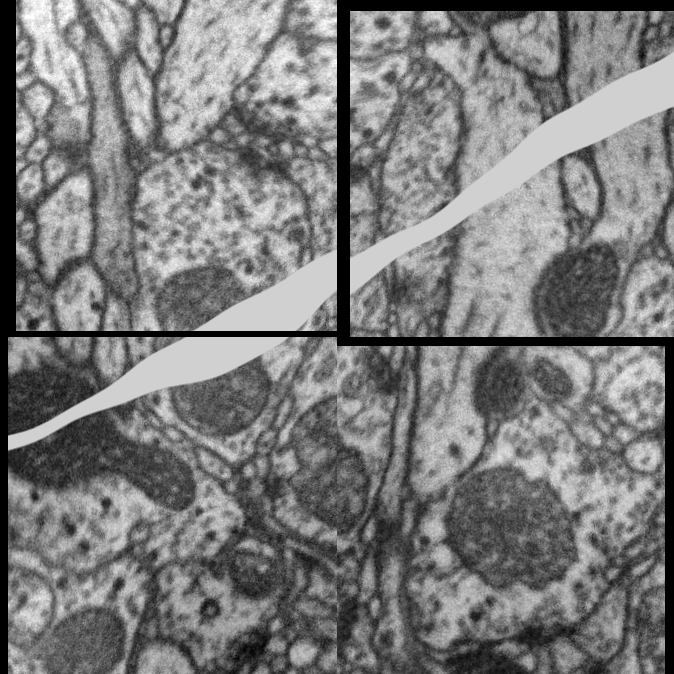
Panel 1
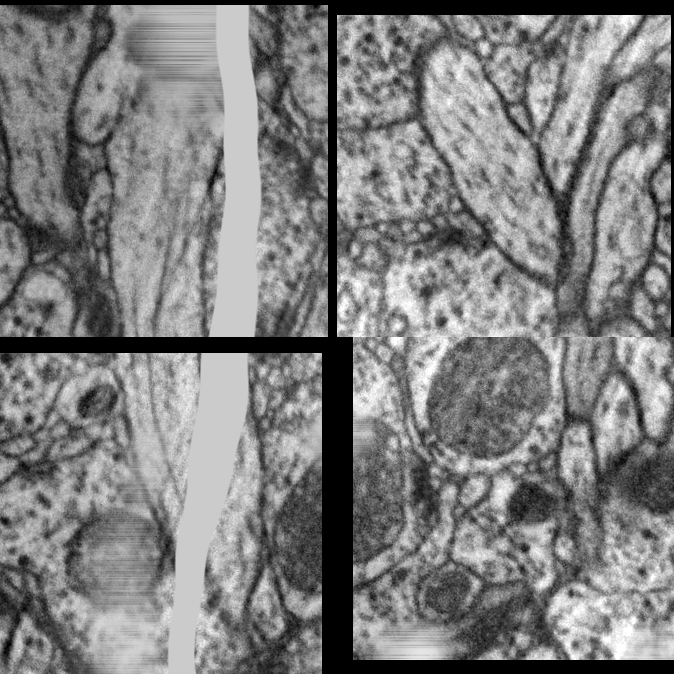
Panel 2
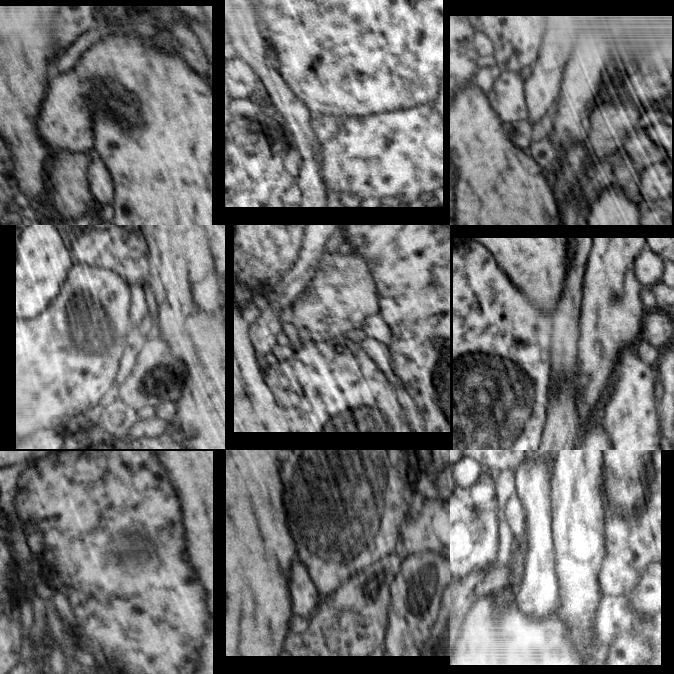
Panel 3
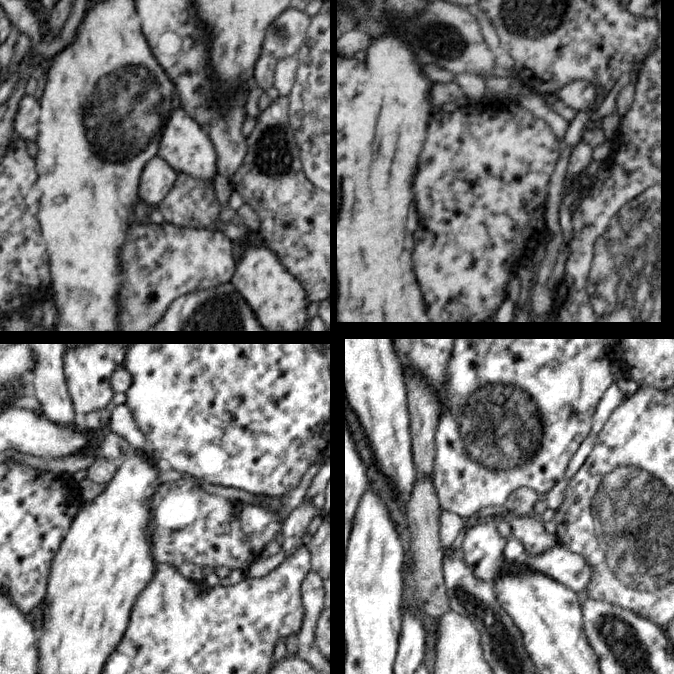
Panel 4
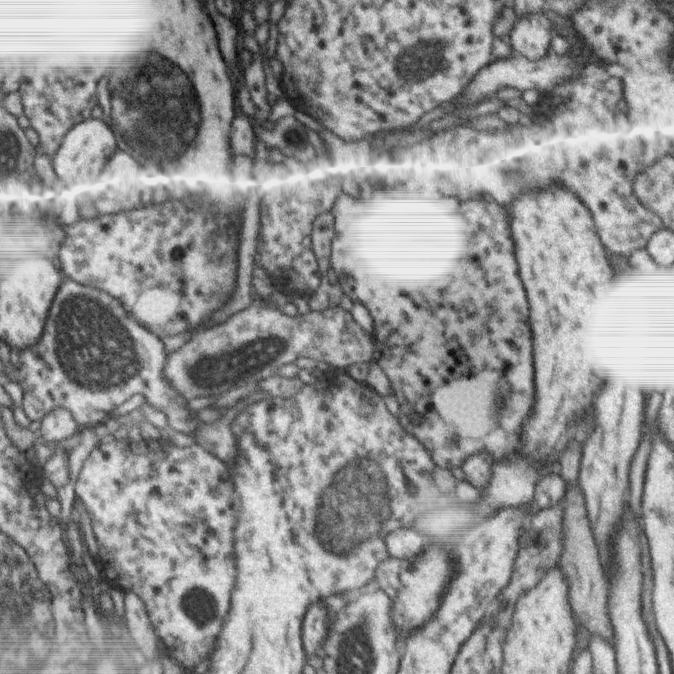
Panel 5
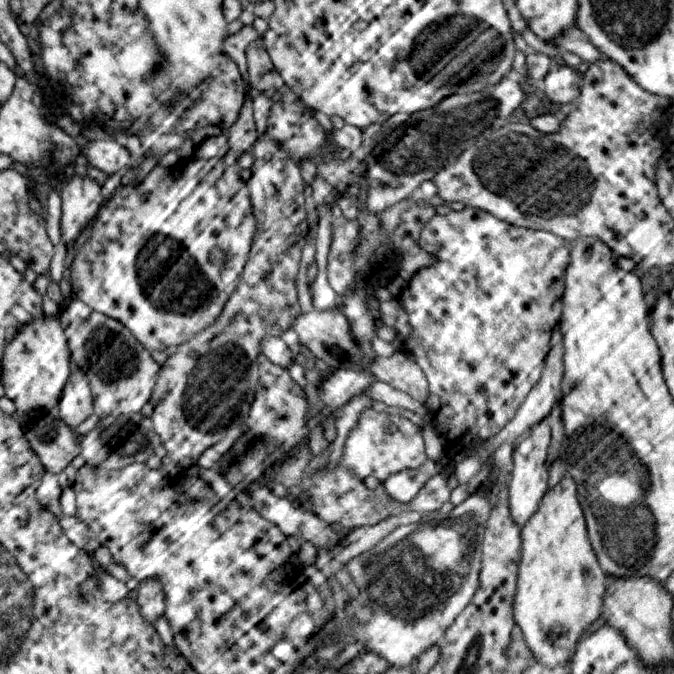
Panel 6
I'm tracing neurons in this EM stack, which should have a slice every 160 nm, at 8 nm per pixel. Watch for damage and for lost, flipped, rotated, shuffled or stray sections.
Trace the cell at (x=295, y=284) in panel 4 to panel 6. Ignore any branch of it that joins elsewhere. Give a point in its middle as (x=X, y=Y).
(x=36, y=366)

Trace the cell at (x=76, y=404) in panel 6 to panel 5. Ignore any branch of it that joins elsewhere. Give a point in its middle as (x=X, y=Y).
(x=59, y=425)

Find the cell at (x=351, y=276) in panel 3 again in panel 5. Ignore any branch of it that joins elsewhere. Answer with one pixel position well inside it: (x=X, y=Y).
(x=249, y=347)

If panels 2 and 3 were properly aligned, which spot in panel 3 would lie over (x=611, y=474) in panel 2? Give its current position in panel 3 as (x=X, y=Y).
(x=565, y=470)

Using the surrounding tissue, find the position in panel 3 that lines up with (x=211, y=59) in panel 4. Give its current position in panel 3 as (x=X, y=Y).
(x=22, y=47)

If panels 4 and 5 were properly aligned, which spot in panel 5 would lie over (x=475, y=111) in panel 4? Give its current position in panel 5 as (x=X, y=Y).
(x=155, y=447)

